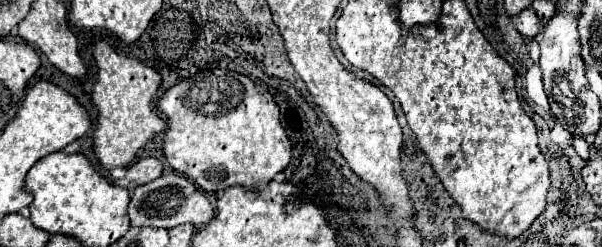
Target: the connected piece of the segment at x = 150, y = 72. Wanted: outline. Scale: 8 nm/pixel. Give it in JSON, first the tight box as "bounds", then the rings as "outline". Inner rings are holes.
{"bounds":[92,40,166,170],"outline":[[[108,40],[94,44],[94,58],[98,62],[98,82],[92,92],[92,102],[98,108],[94,148],[100,164],[112,170],[116,166],[128,166],[150,138],[166,130],[166,120],[158,116],[152,106],[152,100],[162,84],[162,74],[138,58],[118,54]]]}

